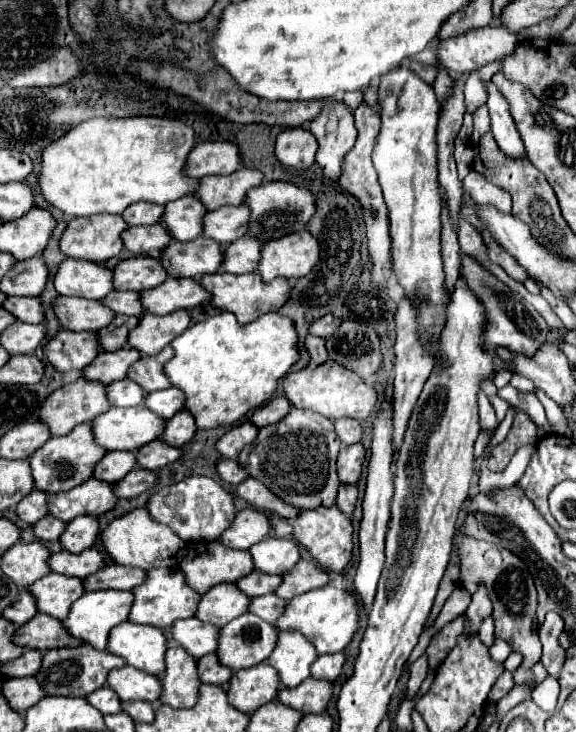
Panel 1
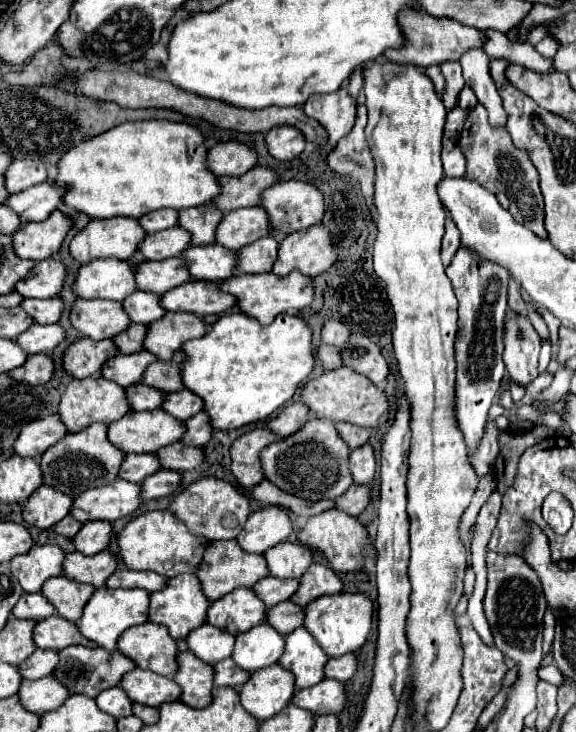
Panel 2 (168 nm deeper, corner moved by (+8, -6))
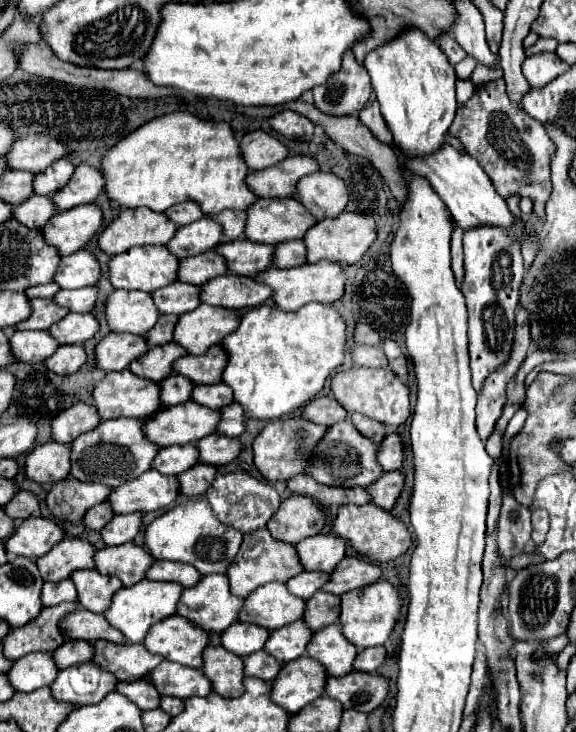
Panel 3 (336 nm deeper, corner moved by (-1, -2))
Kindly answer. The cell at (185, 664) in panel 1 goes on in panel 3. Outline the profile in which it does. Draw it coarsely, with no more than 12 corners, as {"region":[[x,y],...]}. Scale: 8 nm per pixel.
{"region":[[208,646],[202,672],[214,692],[244,694],[244,658]]}

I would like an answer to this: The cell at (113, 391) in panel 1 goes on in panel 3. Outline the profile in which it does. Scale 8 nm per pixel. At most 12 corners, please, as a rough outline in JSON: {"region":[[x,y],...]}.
{"region":[[172,374],[162,384],[162,404],[190,400],[194,382]]}

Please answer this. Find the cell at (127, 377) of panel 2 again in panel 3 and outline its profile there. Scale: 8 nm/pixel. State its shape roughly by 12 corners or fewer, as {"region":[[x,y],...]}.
{"region":[[176,342],[154,346],[130,364],[136,376],[160,382],[186,350]]}

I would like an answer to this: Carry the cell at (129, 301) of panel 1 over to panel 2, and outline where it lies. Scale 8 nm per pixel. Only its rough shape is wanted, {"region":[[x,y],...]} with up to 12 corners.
{"region":[[133,292],[121,304],[129,320],[149,324],[165,310],[159,296]]}

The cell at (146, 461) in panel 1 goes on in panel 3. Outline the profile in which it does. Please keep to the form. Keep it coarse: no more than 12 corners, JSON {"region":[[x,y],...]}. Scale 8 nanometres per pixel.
{"region":[[210,434],[196,446],[200,462],[214,466],[238,458],[238,438]]}

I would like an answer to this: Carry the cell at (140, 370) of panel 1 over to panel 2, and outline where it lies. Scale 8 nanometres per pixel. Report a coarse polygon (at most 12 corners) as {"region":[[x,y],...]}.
{"region":[[183,354],[157,360],[143,372],[143,382],[165,394],[181,390]]}

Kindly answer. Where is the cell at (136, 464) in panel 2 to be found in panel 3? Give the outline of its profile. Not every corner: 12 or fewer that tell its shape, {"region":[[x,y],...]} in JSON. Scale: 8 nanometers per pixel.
{"region":[[194,444],[158,452],[154,470],[178,476],[200,462]]}

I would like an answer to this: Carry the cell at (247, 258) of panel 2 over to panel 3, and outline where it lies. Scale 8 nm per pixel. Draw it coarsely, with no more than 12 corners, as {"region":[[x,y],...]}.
{"region":[[304,240],[278,244],[274,266],[306,264]]}

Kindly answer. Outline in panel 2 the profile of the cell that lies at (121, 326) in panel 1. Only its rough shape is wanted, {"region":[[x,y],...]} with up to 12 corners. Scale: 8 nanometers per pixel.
{"region":[[129,324],[113,336],[121,354],[133,354],[143,348],[147,326]]}

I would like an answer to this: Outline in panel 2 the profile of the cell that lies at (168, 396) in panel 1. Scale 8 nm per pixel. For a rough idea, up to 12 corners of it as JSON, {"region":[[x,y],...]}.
{"region":[[183,388],[163,398],[161,410],[187,420],[201,412],[201,398]]}

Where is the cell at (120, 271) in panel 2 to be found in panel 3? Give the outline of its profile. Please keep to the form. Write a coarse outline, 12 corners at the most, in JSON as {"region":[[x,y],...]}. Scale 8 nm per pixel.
{"region":[[166,246],[110,260],[114,288],[156,292],[178,280]]}

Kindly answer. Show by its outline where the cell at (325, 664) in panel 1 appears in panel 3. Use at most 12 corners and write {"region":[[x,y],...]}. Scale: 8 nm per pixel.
{"region":[[364,648],[358,652],[354,670],[376,672],[386,660],[386,648]]}

